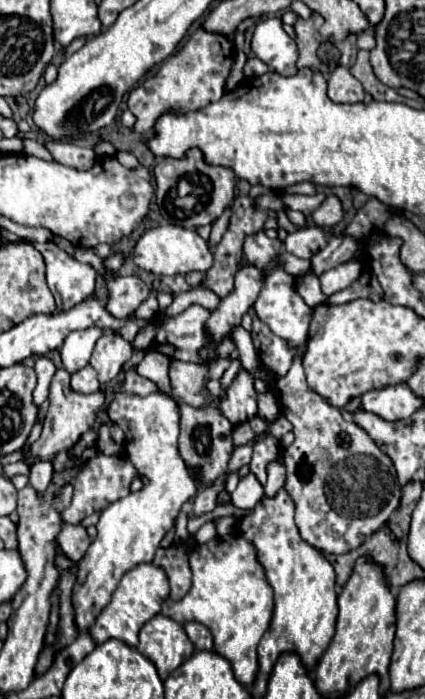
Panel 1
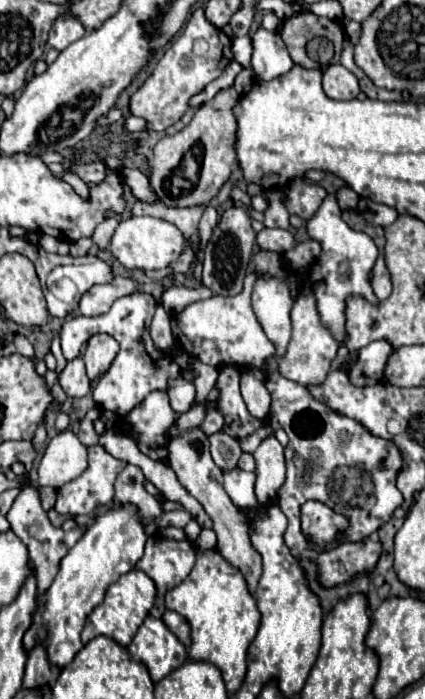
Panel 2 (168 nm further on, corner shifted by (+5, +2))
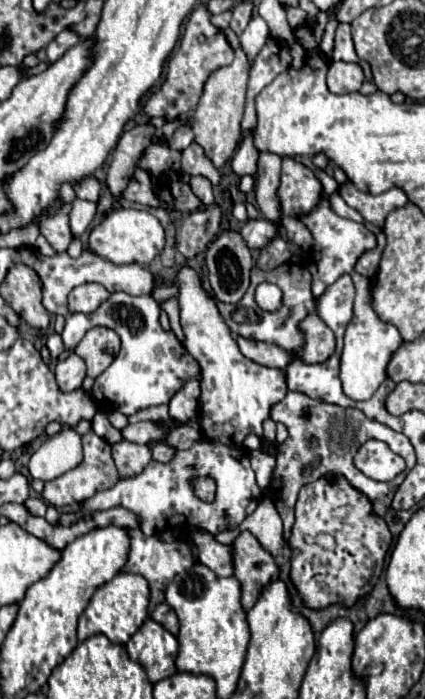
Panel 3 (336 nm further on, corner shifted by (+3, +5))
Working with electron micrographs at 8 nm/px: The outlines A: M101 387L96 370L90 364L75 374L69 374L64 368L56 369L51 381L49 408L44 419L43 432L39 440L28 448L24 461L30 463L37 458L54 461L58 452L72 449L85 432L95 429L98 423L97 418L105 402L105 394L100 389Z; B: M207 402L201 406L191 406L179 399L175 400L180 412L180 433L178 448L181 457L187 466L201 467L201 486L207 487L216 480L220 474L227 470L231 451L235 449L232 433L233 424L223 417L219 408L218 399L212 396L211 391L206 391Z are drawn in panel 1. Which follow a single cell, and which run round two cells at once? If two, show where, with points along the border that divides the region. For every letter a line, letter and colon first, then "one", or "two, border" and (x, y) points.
A: two, border (72, 374), (69, 383), (74, 391), (88, 394), (100, 389)
B: one

